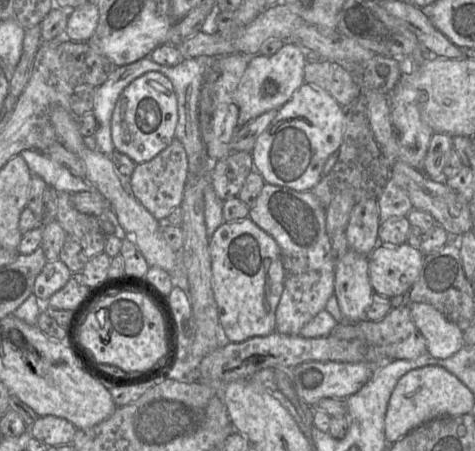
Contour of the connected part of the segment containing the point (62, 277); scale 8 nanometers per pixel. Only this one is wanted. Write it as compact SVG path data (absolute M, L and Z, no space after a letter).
M47 261L35 280L33 295L47 302L67 284L72 276L73 274L62 261Z

